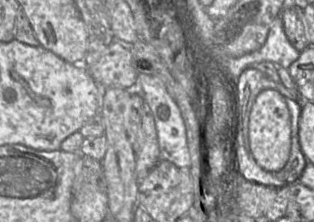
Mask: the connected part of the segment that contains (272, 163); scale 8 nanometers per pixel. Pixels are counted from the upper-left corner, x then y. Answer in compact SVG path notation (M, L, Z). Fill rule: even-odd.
M274 89L262 90L255 98L249 116L249 148L255 162L264 170L276 172L287 163L290 155L290 113L287 98Z

